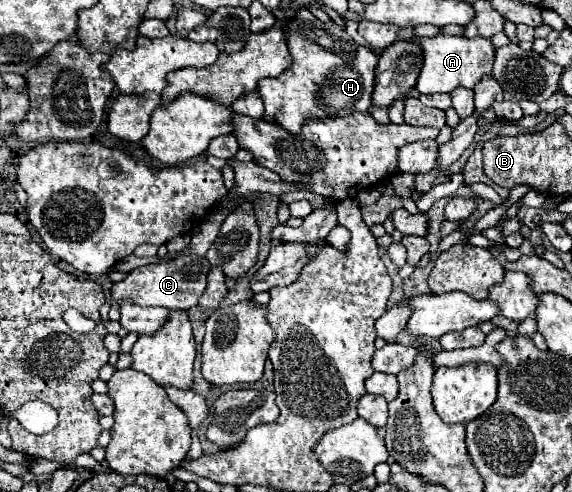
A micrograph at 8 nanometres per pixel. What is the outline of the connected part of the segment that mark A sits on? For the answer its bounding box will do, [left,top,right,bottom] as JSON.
[413,34,496,94]

